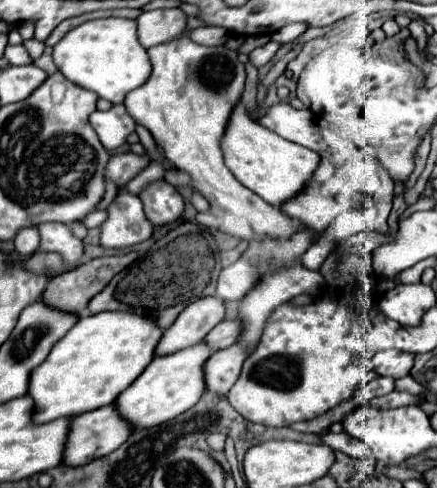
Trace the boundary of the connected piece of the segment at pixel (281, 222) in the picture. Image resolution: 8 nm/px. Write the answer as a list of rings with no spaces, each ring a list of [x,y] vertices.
[[[185,31],[175,41],[155,45],[147,49],[147,53],[153,65],[151,77],[125,97],[125,107],[137,123],[151,131],[171,165],[187,171],[195,189],[211,203],[209,213],[195,217],[197,223],[245,241],[259,237],[289,237],[295,233],[299,227],[295,221],[241,185],[223,163],[219,141],[231,109],[241,99],[247,77],[245,65],[237,59],[237,51],[197,45],[189,41],[189,31]]]

